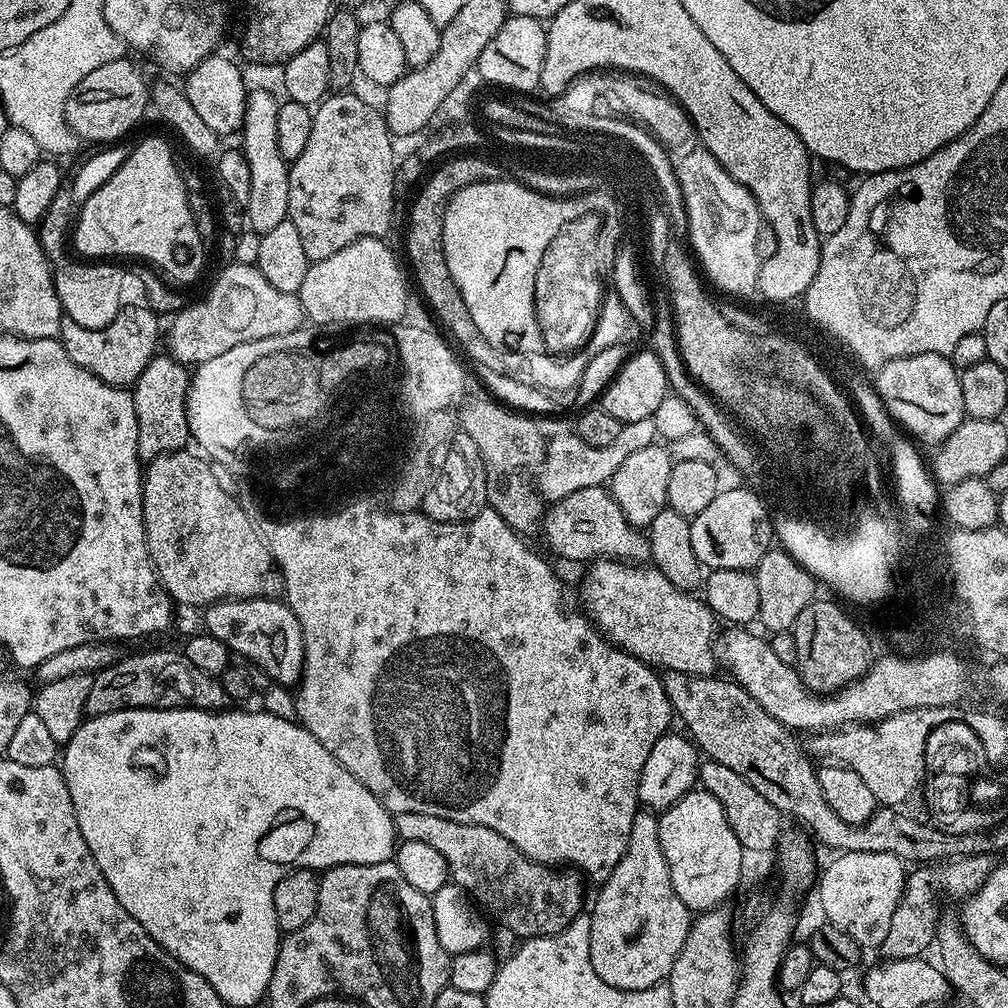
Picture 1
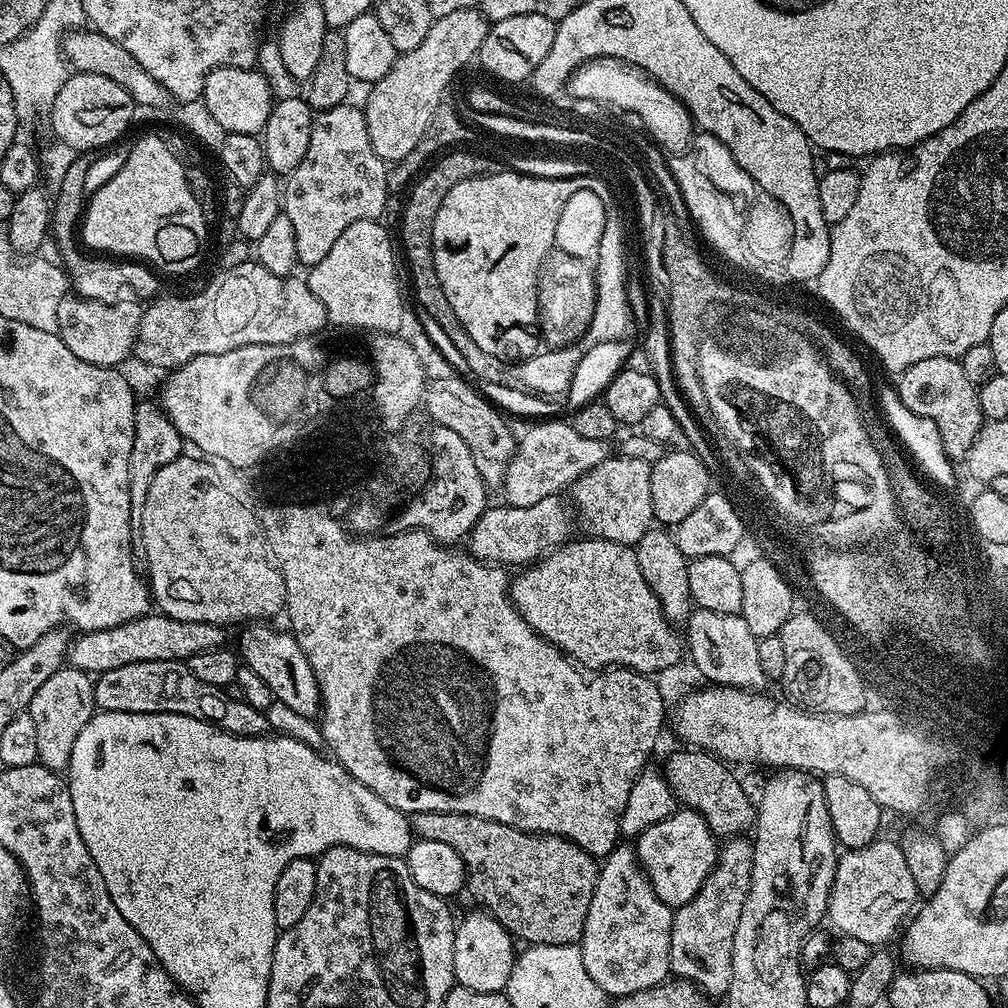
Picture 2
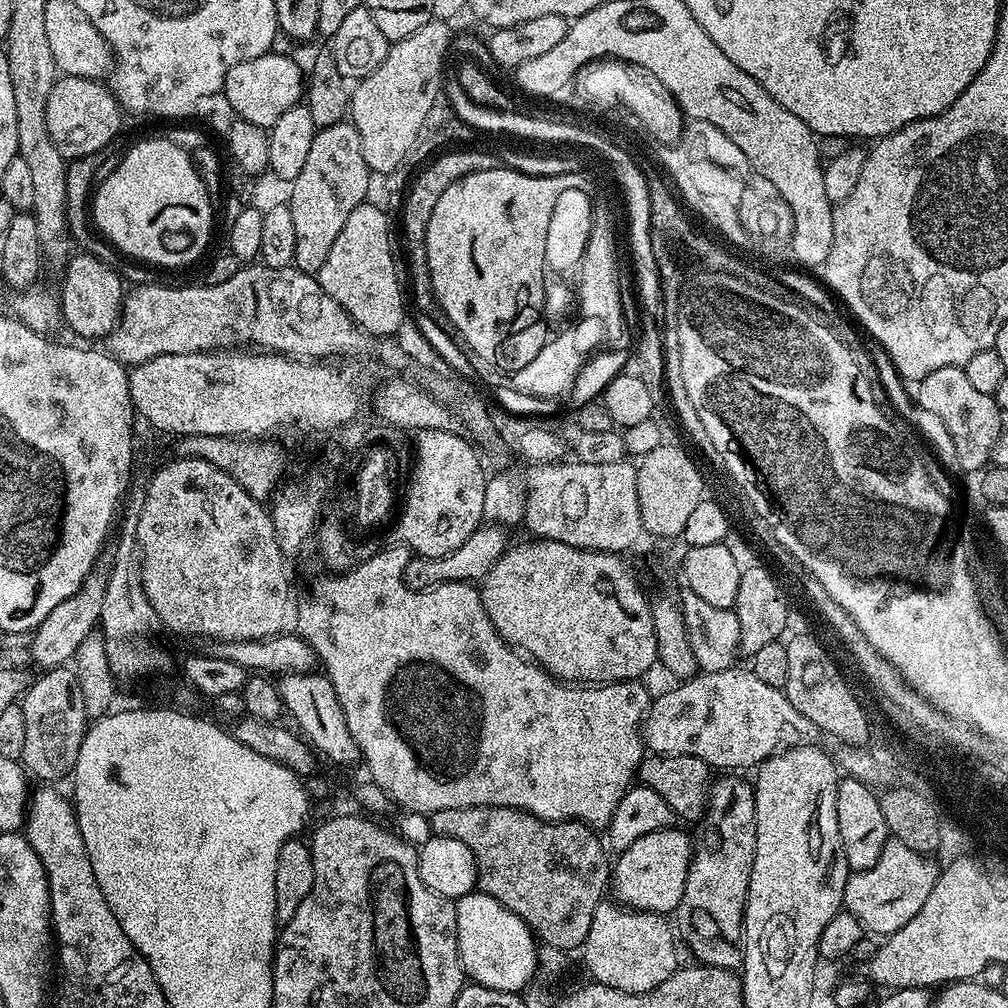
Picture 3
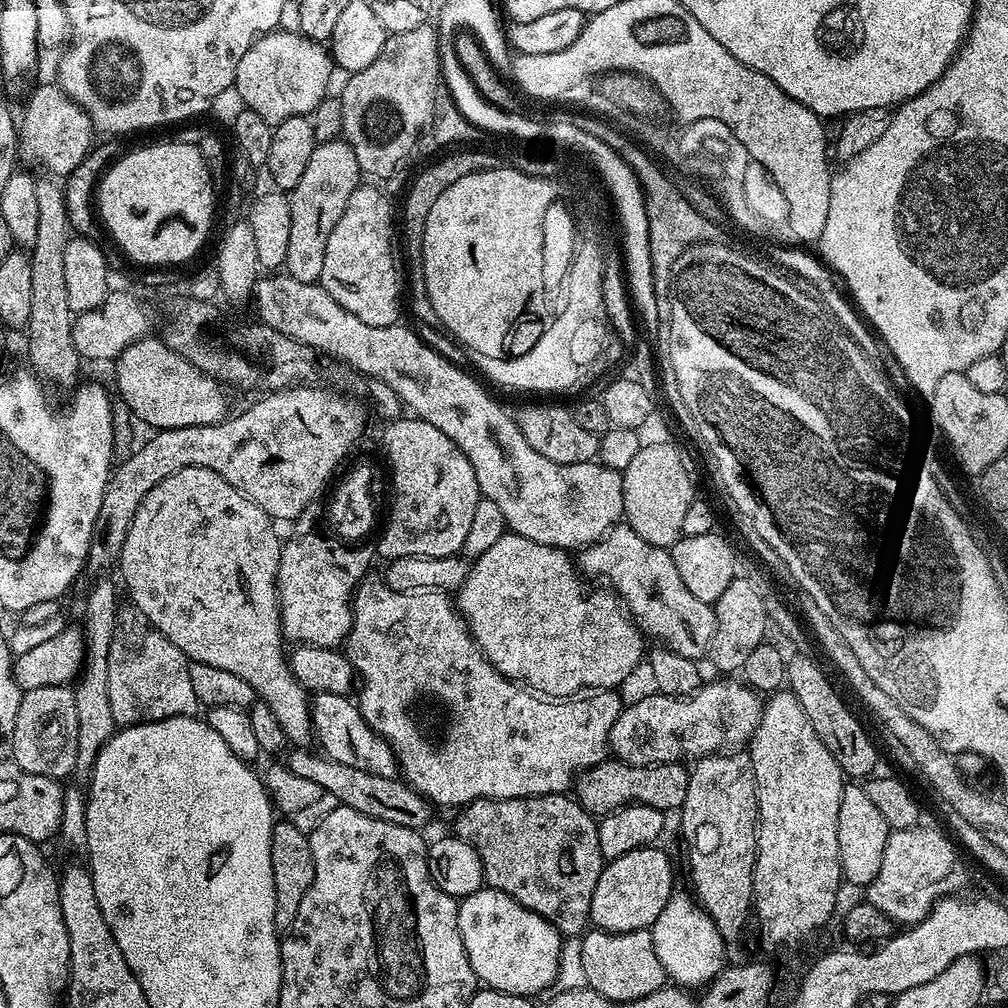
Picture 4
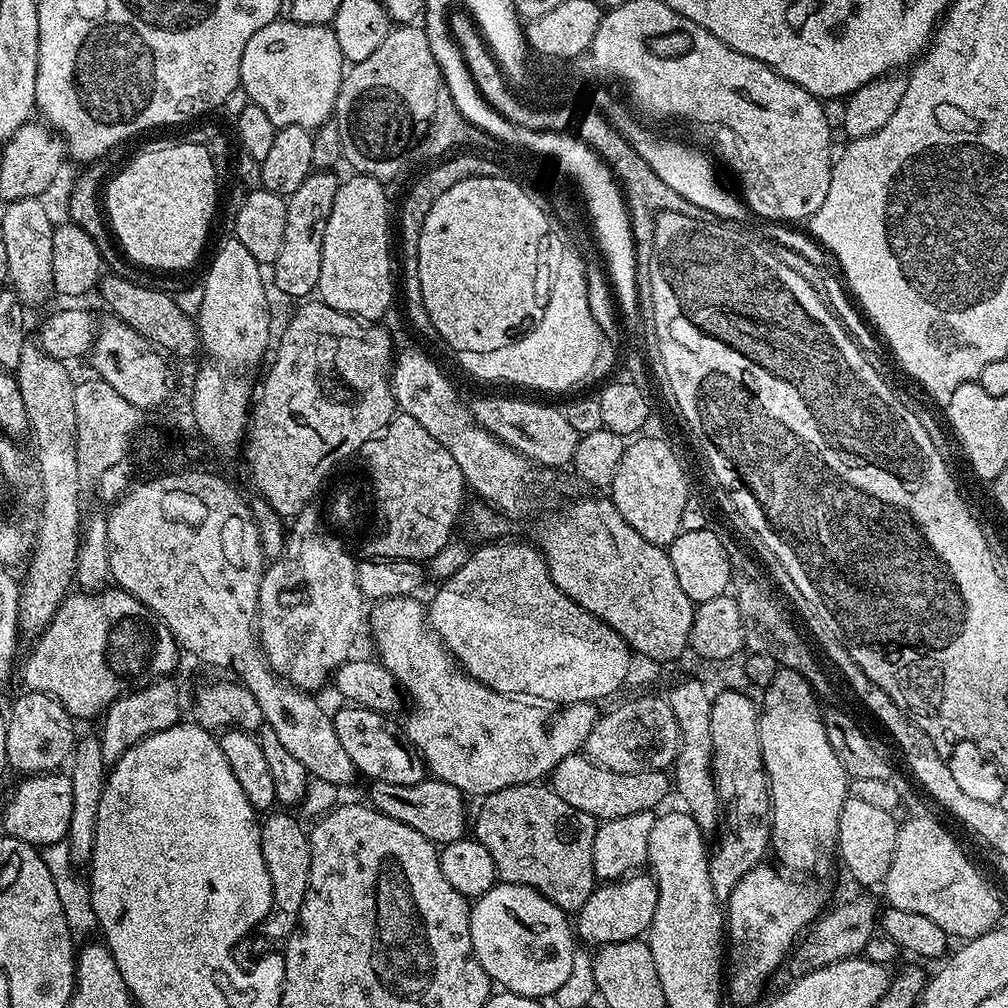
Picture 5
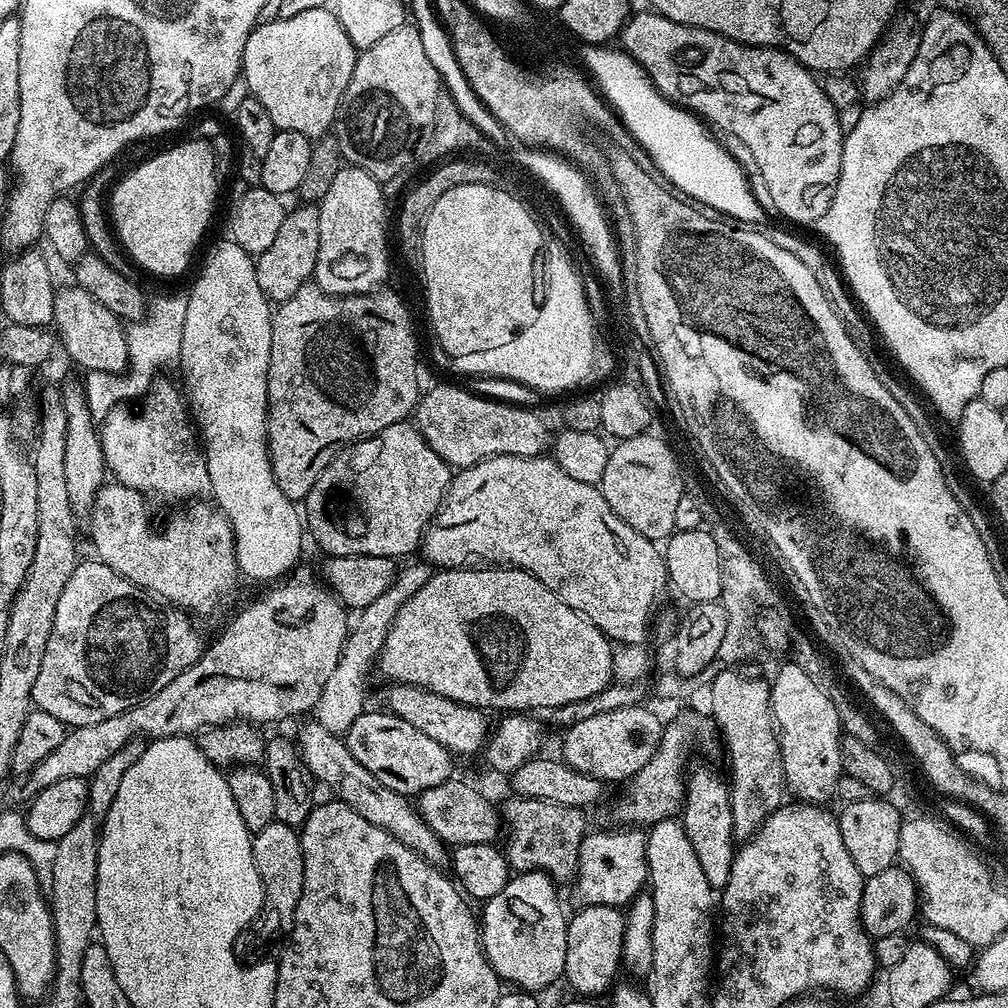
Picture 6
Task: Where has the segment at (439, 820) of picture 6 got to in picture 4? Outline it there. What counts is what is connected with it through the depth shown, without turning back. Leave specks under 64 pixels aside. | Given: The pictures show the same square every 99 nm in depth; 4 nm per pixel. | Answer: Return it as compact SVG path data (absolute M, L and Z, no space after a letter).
M296 746L286 758L287 768L301 778L310 778L318 782L329 797L333 796L337 805L358 810L358 814L366 814L370 818L378 818L382 822L394 822L394 826L406 826L423 830L434 819L434 805L422 794L404 783L403 779L391 776L382 778L382 774L366 774L366 770L357 770L355 766L342 766L342 762L334 762L328 756L315 754L311 756L309 749Z

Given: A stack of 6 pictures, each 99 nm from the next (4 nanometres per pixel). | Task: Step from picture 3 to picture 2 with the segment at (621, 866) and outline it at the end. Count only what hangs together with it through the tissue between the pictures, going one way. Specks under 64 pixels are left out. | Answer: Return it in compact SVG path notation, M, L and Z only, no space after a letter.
M681 807L670 814L670 818L662 818L662 822L635 837L634 847L640 867L648 875L650 886L654 886L654 894L658 894L668 908L675 910L686 906L686 902L698 894L712 872L718 855L718 837L693 808Z

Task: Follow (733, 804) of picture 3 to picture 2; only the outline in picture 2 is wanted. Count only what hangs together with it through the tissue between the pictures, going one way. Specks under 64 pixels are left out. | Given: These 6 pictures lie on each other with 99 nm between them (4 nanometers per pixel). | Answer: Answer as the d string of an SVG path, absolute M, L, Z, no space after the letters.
M728 838L719 845L716 865L706 878L706 882L686 902L686 906L675 909L672 917L672 937L670 938L670 972L673 977L689 980L709 998L727 997L732 977L732 955L734 954L734 934L738 930L738 918L742 918L742 906L746 906L746 894L750 894L750 878L754 870L754 850L748 838Z

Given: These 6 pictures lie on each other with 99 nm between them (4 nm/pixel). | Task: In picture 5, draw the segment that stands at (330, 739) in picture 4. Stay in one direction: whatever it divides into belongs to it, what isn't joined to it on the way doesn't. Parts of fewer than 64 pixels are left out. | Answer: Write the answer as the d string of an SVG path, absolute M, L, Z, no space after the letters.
M340 706L332 716L332 725L338 734L338 742L342 742L342 747L346 754L350 754L350 762L355 766L357 773L361 777L369 776L369 781L394 782L395 784L416 784L419 780L425 779L426 765L416 747L410 742L408 733L404 731L399 723L395 724L395 719L389 718L383 712L375 712L369 708L358 708L355 706Z

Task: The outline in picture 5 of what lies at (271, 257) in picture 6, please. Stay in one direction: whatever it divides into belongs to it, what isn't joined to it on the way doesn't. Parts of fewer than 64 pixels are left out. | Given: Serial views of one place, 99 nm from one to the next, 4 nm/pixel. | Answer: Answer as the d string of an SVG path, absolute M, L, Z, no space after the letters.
M314 170L309 176L306 178L306 182L302 182L302 186L298 186L298 190L294 190L294 194L290 197L287 197L288 205L286 206L286 235L282 238L282 251L278 253L278 258L276 259L276 263L271 265L270 268L270 280L276 283L276 288L280 292L285 292L288 296L304 296L300 298L308 298L308 296L317 291L316 283L318 282L318 278L320 277L320 271L322 270L322 238L326 234L326 222L330 222L330 210L334 206L334 194L338 189L340 189L341 181L339 179L336 180L337 173L332 170Z

